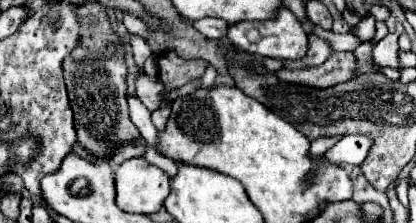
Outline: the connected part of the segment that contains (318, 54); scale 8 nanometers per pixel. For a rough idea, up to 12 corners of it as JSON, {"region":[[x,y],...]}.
{"region":[[308,34],[308,52],[302,60],[286,60],[282,68],[320,66],[330,58],[332,46]]}

